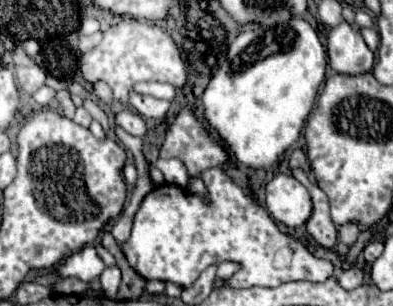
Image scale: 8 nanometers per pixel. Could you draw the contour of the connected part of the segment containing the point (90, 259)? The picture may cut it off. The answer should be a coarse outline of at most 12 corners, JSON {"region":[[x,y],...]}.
{"region":[[85,247],[65,259],[53,275],[35,283],[53,285],[59,277],[85,283],[104,270],[95,247]]}

